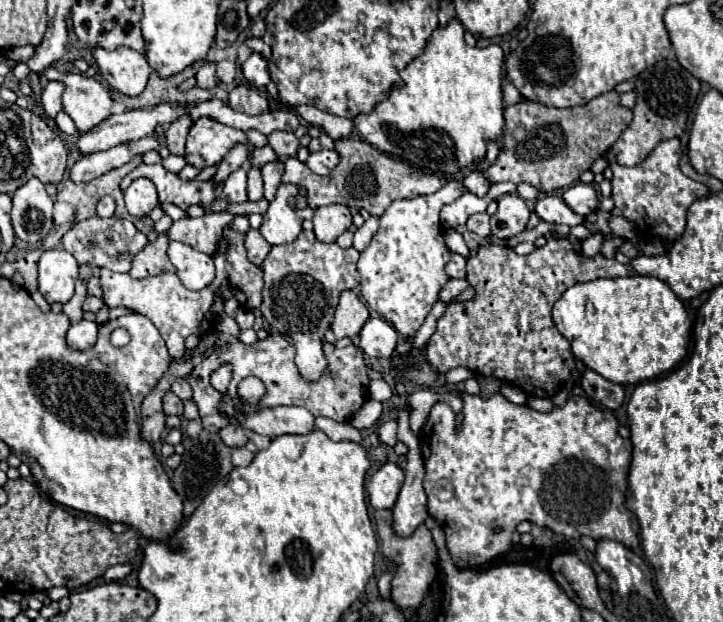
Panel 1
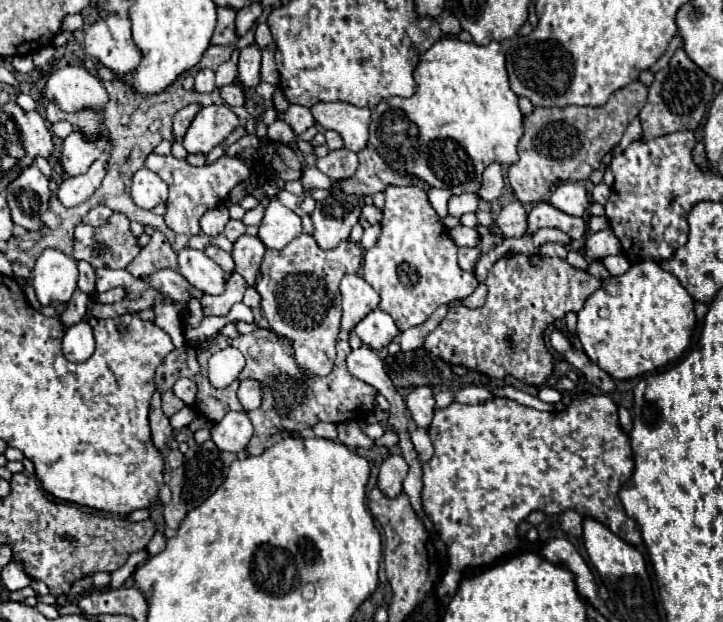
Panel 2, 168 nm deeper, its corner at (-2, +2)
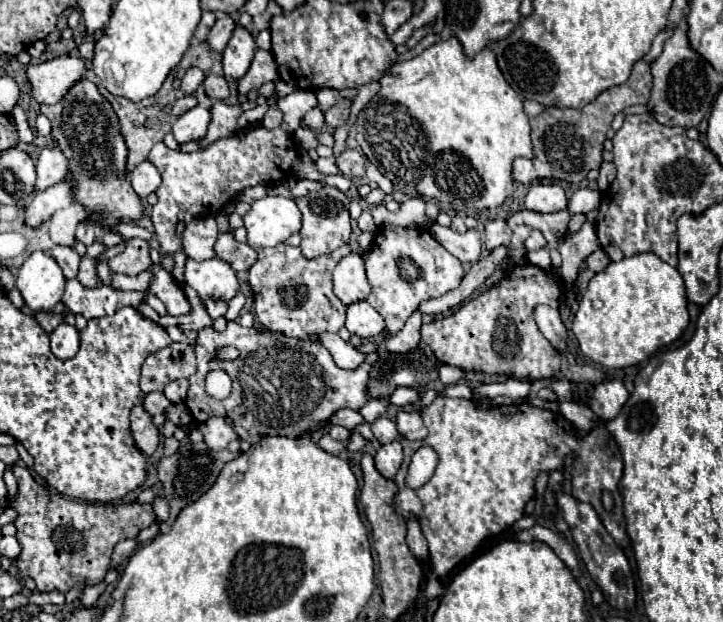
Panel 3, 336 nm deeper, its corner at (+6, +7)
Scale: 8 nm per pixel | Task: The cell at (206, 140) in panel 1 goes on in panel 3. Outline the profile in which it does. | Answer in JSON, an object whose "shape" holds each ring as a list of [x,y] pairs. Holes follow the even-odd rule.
{"shape":[[[193,107],[181,117],[173,121],[173,135],[177,143],[189,143],[189,141],[199,141],[205,137],[207,127],[211,121],[211,109],[207,107]]]}

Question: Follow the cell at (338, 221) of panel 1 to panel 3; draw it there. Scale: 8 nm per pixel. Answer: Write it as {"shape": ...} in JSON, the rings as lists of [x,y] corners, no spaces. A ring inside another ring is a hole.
{"shape":[[[325,185],[317,193],[309,193],[301,199],[297,199],[299,211],[303,213],[303,227],[301,227],[301,251],[305,257],[313,259],[325,253],[331,253],[333,249],[341,247],[351,237],[351,217],[349,217],[349,203],[351,199],[339,191],[337,187]]]}

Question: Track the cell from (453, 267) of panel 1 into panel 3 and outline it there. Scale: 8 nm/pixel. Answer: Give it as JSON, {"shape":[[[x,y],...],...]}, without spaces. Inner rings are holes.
{"shape":[[[435,223],[429,231],[461,263],[477,263],[479,261],[483,245],[481,245],[481,235],[477,229],[467,229],[465,233],[455,233],[449,227],[441,227]]]}

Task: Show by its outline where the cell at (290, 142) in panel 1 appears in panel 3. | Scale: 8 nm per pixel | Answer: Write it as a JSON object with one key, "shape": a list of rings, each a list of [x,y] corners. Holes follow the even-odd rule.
{"shape":[[[271,105],[269,111],[267,111],[265,117],[263,117],[263,127],[265,127],[265,129],[275,129],[275,127],[281,125],[281,121],[283,121],[283,113],[279,111],[277,105]]]}

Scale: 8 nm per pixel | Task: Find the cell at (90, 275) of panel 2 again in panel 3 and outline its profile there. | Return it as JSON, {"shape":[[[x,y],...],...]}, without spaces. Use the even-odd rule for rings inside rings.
{"shape":[[[55,247],[51,251],[51,255],[59,263],[59,267],[63,269],[63,273],[65,273],[67,279],[75,279],[77,277],[81,255],[73,247]]]}

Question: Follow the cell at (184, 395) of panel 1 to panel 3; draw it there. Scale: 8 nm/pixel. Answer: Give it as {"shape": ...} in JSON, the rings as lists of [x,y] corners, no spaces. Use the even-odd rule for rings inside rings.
{"shape":[[[175,379],[175,381],[165,385],[163,393],[171,403],[183,403],[187,397],[187,391],[189,391],[189,381],[187,379]]]}

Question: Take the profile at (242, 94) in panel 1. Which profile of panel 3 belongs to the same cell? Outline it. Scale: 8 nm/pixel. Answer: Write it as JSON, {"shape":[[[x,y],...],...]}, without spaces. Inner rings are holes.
{"shape":[[[207,75],[203,81],[203,87],[211,99],[217,99],[217,101],[229,99],[229,85],[223,75]]]}

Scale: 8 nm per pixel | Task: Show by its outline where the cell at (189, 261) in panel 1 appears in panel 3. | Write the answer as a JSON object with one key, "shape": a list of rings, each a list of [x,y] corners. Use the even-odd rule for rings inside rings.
{"shape":[[[219,257],[207,261],[187,259],[185,283],[193,287],[201,297],[215,297],[225,301],[229,301],[239,291],[235,271],[225,265],[225,261],[221,261]]]}

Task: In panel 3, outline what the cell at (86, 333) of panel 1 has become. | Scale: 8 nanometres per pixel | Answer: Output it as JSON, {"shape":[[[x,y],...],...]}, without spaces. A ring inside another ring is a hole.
{"shape":[[[61,323],[51,333],[51,351],[59,359],[69,359],[79,351],[79,331],[73,325]]]}

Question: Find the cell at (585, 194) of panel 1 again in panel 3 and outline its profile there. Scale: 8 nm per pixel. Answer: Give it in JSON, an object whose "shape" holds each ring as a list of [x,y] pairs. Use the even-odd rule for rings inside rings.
{"shape":[[[533,183],[527,197],[525,207],[539,213],[555,213],[567,209],[567,195],[557,183]]]}

